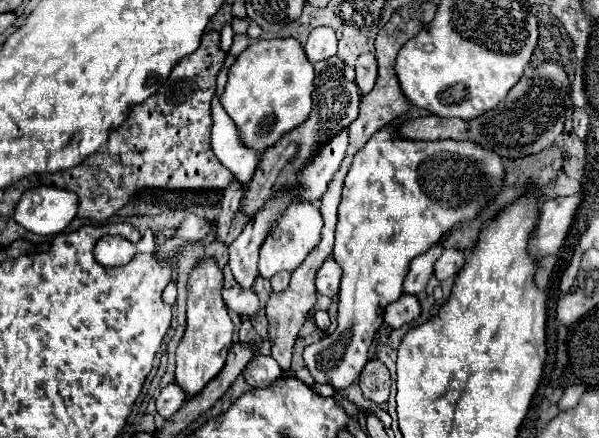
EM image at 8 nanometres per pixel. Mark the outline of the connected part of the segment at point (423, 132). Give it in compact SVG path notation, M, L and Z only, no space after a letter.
M548 60L538 64L532 76L522 76L520 82L508 92L504 102L474 120L464 122L456 118L448 120L438 116L426 116L404 122L398 132L410 140L468 140L496 152L500 158L522 158L554 144L554 140L564 130L568 108L574 108L568 74L558 62Z

